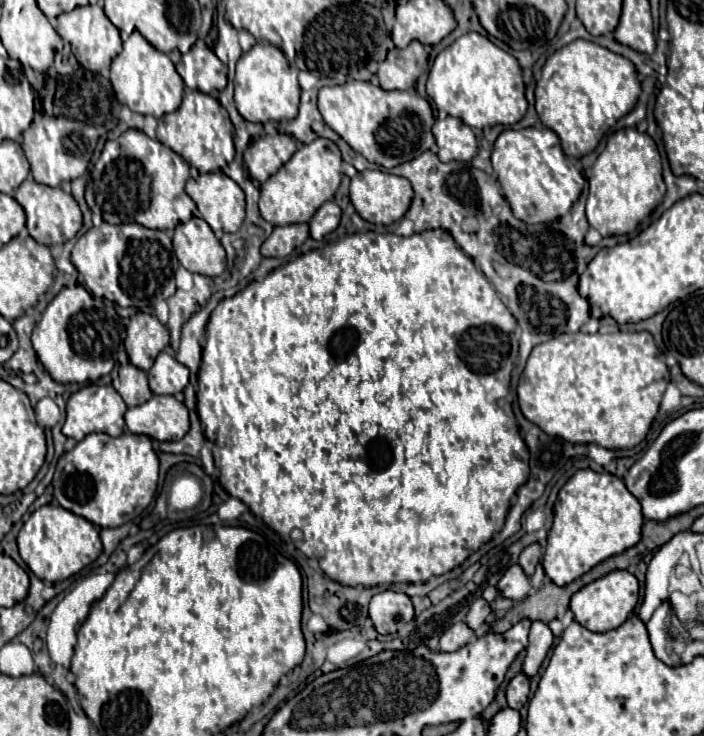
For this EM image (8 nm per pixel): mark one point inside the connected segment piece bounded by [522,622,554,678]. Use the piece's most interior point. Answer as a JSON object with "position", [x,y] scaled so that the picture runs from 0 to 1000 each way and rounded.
{"position":[768,867]}

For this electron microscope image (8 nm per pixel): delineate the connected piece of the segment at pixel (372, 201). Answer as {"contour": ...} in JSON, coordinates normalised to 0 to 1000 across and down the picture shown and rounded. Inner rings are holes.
{"contour":[[[517,231],[509,234],[500,242],[497,250],[497,272],[506,283],[506,288],[528,304],[557,304],[563,299],[568,299],[577,285],[582,283],[585,274],[585,253],[577,242],[571,239],[560,239],[560,236],[545,236],[540,231]]]}

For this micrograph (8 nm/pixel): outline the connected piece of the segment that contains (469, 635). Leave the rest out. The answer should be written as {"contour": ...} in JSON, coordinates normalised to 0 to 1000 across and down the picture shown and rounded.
{"contour":[[[648,845],[645,851],[639,851],[628,861],[628,867],[625,867],[625,883],[628,886],[645,886],[645,883],[656,880],[659,875],[665,875],[670,867],[676,867],[673,856],[662,845]]]}

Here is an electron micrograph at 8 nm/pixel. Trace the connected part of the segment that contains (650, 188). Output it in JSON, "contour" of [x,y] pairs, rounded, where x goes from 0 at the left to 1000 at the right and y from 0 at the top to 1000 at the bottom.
{"contour":[[[881,174],[872,179],[864,188],[858,207],[832,234],[832,242],[838,250],[832,293],[838,307],[847,310],[855,321],[898,318],[906,304],[929,288],[946,261],[935,201],[920,182],[912,182],[903,174]]]}

